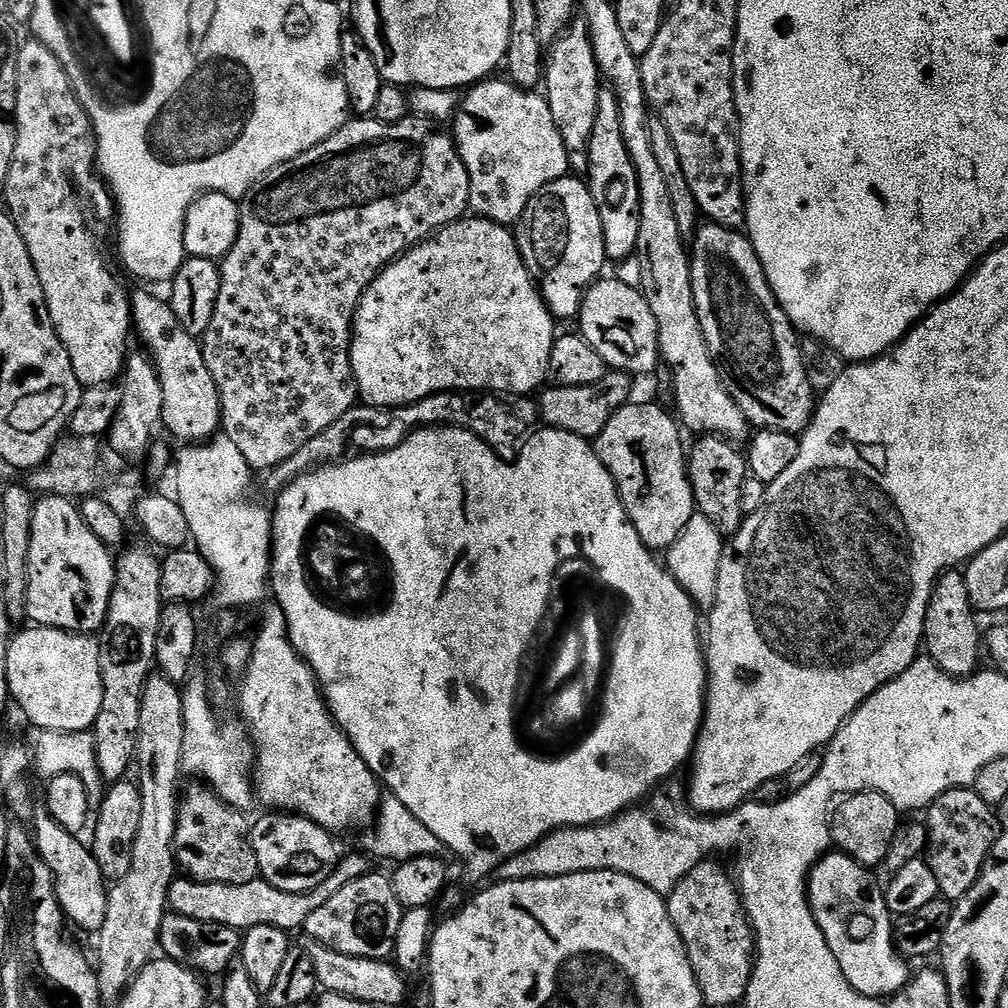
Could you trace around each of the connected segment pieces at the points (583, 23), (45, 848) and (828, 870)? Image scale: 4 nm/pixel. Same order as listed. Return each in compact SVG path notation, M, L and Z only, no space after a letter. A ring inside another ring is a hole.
M584 18L573 19L572 25L547 49L542 88L550 114L554 114L554 126L558 126L558 134L562 134L562 142L568 151L571 171L576 174L584 174L588 170L588 143L590 134L594 134L601 87L602 77L594 58L588 21Z
M47 811L40 813L30 823L31 831L34 833L36 849L40 851L40 857L50 866L52 875L56 878L56 893L60 909L65 917L72 920L84 932L99 933L102 922L106 922L106 906L108 905L109 885L104 879L102 870L98 870L98 862L94 858L91 847L83 844L80 836L71 836Z
M829 851L808 876L808 905L826 938L826 946L830 946L830 954L838 958L838 966L846 974L846 982L863 996L891 998L908 985L909 961L896 948L894 917L888 910L885 889L872 875L843 852Z

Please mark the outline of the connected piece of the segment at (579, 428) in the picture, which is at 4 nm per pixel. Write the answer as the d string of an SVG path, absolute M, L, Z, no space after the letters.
M612 370L590 386L545 387L539 393L540 416L549 428L581 436L583 440L589 442L595 441L596 437L602 434L606 422L610 422L610 418L614 418L614 414L633 399L632 384L633 377L628 373Z

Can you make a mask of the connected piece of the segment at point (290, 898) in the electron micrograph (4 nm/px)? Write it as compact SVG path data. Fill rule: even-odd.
M341 855L330 878L326 878L326 882L314 886L314 890L309 892L278 890L278 886L266 882L263 878L245 884L211 884L191 878L178 878L168 891L168 906L171 911L186 918L194 918L198 922L221 924L237 930L247 930L254 926L278 926L284 932L292 934L295 933L295 928L303 929L306 918L310 918L310 914L318 910L318 906L330 902L330 898L334 898L334 894L338 894L342 886L368 875L369 857L364 856Z

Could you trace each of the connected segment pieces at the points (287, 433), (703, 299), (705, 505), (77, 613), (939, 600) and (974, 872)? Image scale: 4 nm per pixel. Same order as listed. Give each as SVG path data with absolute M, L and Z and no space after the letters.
M416 114L397 124L384 124L375 118L352 118L330 138L318 142L310 150L298 154L290 162L282 162L272 168L239 201L240 225L237 241L224 256L220 264L220 289L218 302L214 306L214 318L204 331L202 347L208 357L210 378L220 391L220 423L223 435L238 446L242 458L257 473L267 474L278 467L286 458L298 454L310 438L318 438L322 430L334 426L342 414L357 407L358 393L356 379L352 373L350 350L352 349L352 320L356 317L356 308L360 305L362 294L374 282L374 278L385 266L398 259L403 252L409 252L415 244L436 235L440 229L456 220L465 219L469 211L470 178L466 166L456 149L451 131L439 128L432 120L423 120Z
M704 222L691 237L690 259L698 322L702 326L706 346L716 361L716 369L720 371L724 388L730 394L730 398L734 398L734 402L753 429L803 433L811 424L814 415L814 393L804 365L802 340L792 327L790 318L776 301L752 241L743 231Z
M704 434L696 445L691 445L686 456L688 480L692 483L692 493L696 499L699 515L705 516L721 537L731 538L744 525L745 513L742 510L742 486L749 478L748 461L733 441L715 434Z
M41 495L36 502L32 530L27 619L32 619L31 623L41 628L99 633L108 617L110 594L116 581L114 556L108 545L98 539L90 526L86 526L79 507L67 496Z
M949 570L936 582L936 589L926 610L922 648L942 671L957 678L967 678L981 667L982 628L976 625L978 619L970 602L970 590L966 586L963 571Z
M955 788L942 794L932 807L927 809L926 827L928 830L928 845L926 859L930 870L934 870L934 879L938 881L940 896L953 902L962 899L974 886L988 857L992 855L992 846L996 843L998 835L998 816L993 805L982 802L972 788Z

